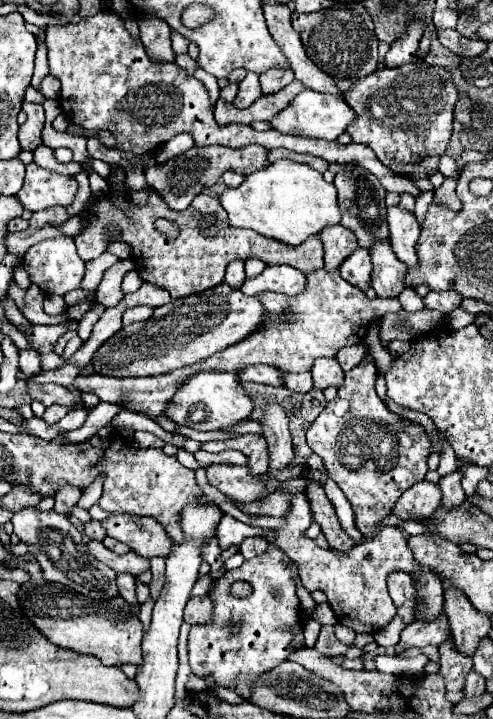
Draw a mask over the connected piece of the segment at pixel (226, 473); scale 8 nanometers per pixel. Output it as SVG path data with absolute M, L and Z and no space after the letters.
M210 464L206 468L206 476L214 488L240 502L262 500L274 490L280 490L272 480L262 480L260 476L252 476L246 466Z

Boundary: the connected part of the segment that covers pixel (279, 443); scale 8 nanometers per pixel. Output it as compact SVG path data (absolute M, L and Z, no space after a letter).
M270 404L264 420L260 422L264 426L264 438L268 442L268 454L270 454L270 470L284 470L294 460L294 448L288 432L288 418L284 414L284 408L278 404Z

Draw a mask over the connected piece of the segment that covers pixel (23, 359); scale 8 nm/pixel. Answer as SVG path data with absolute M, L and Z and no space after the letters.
M22 350L20 352L20 370L28 378L40 374L40 360L38 360L38 354L34 354L34 350Z

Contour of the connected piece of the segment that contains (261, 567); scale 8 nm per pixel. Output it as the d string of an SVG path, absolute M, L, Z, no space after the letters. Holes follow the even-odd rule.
M270 546L270 550L266 554L256 556L252 560L246 560L240 568L230 570L230 572L226 572L226 576L216 580L216 586L210 592L210 598L214 600L214 622L208 624L208 626L192 626L190 636L188 636L190 666L192 666L192 672L196 676L210 676L222 686L232 686L234 684L240 694L250 694L250 682L258 674L278 666L280 662L286 660L286 656L290 652L294 652L290 648L290 642L294 638L292 626L300 624L300 618L298 618L300 616L300 602L298 602L296 586L294 586L294 580L292 580L292 570L282 564L282 556L284 556L284 552L280 548ZM238 580L244 580L252 586L250 596L238 598L230 592L232 584L238 582ZM232 622L240 622L240 634L230 632L228 626Z

